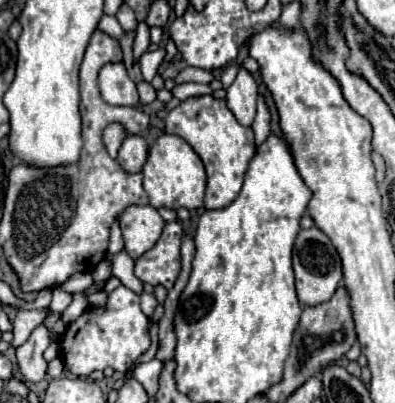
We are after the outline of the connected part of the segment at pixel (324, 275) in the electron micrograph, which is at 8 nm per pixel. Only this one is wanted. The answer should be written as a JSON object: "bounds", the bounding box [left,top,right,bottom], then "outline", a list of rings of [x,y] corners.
{"bounds":[293,226,343,306],"outline":[[[317,226],[299,230],[295,244],[293,244],[293,270],[295,270],[297,298],[305,306],[315,306],[315,304],[327,302],[343,280],[341,258],[337,254],[335,246],[331,244],[331,240]]]}

